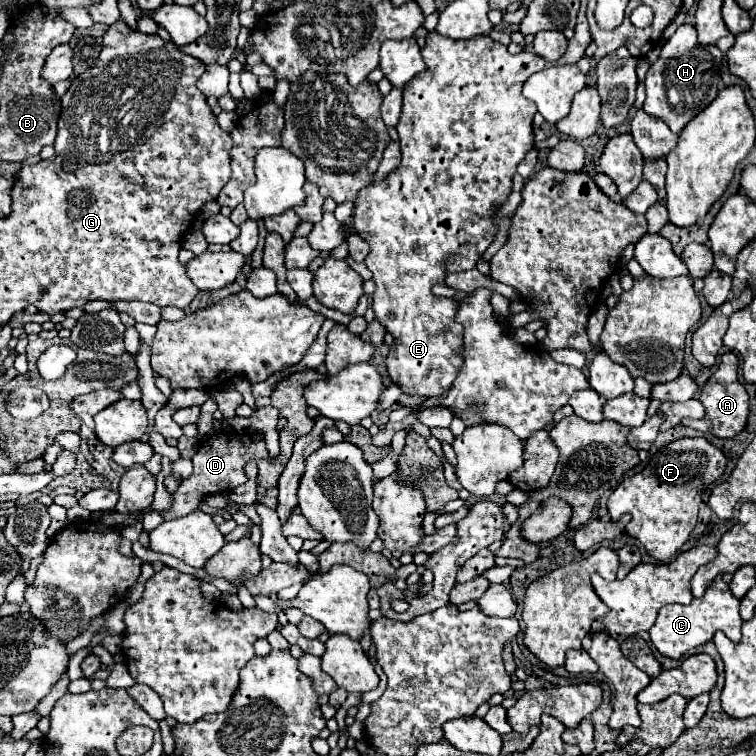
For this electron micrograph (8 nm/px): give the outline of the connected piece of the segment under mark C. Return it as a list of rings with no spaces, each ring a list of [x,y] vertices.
[[[720,577],[712,581],[712,585],[706,589],[702,599],[692,599],[690,605],[666,605],[660,609],[656,623],[650,627],[650,639],[654,647],[670,659],[680,659],[686,651],[710,641],[716,631],[724,631],[728,639],[738,641],[740,639],[740,627],[742,617],[738,613],[740,599],[732,595],[728,583],[724,583]]]

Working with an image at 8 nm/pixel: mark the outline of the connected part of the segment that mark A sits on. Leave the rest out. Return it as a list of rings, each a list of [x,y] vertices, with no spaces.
[[[724,353],[720,359],[718,369],[708,379],[708,383],[700,391],[700,401],[706,407],[706,415],[702,419],[682,419],[682,425],[688,425],[692,429],[712,433],[716,437],[734,437],[740,433],[748,419],[748,393],[744,385],[738,381],[738,359],[734,353]]]

